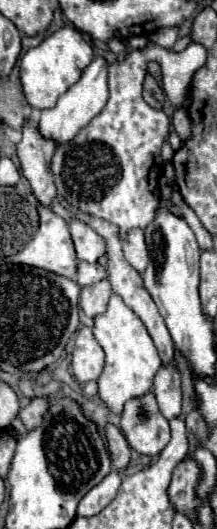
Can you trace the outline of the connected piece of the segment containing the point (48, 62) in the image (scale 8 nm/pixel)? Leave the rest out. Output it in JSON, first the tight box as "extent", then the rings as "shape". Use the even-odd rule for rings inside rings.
{"extent":[20,26,94,110],"shape":[[[68,26],[44,38],[40,46],[30,48],[20,60],[20,80],[28,104],[36,110],[46,110],[56,106],[58,98],[80,80],[84,68],[92,62],[92,58],[94,54],[90,44],[82,38],[82,34],[76,28],[68,28]]]}

